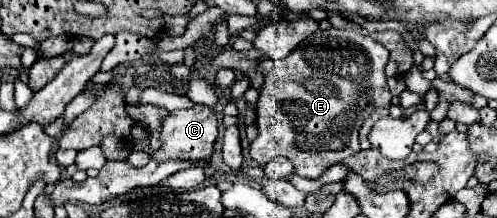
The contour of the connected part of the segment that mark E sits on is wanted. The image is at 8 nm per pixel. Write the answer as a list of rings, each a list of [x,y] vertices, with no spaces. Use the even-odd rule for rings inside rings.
[[[316,30],[310,34],[292,54],[282,60],[260,58],[258,70],[264,72],[264,86],[260,90],[260,98],[256,104],[256,126],[258,136],[250,144],[250,156],[258,164],[266,164],[272,158],[284,156],[294,162],[296,174],[306,178],[318,178],[326,168],[352,156],[360,150],[358,144],[358,130],[362,122],[380,106],[390,106],[390,92],[386,84],[384,68],[388,64],[388,50],[372,40],[366,34],[352,32],[352,30]]]

